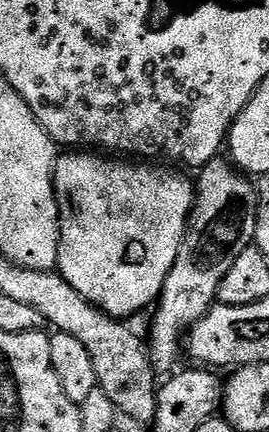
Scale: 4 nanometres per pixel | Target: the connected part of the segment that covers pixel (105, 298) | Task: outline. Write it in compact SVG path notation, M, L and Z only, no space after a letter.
M67 151L55 162L55 203L59 208L59 263L57 271L73 287L73 291L81 291L89 303L105 311L110 317L131 319L134 313L143 308L154 306L163 294L165 279L169 271L173 271L173 263L179 254L183 242L183 234L187 231L187 218L191 216L191 207L195 203L195 185L187 182L179 173L170 173L167 169L158 169L155 163L132 163L127 159L112 159L107 155L96 155L91 151Z

